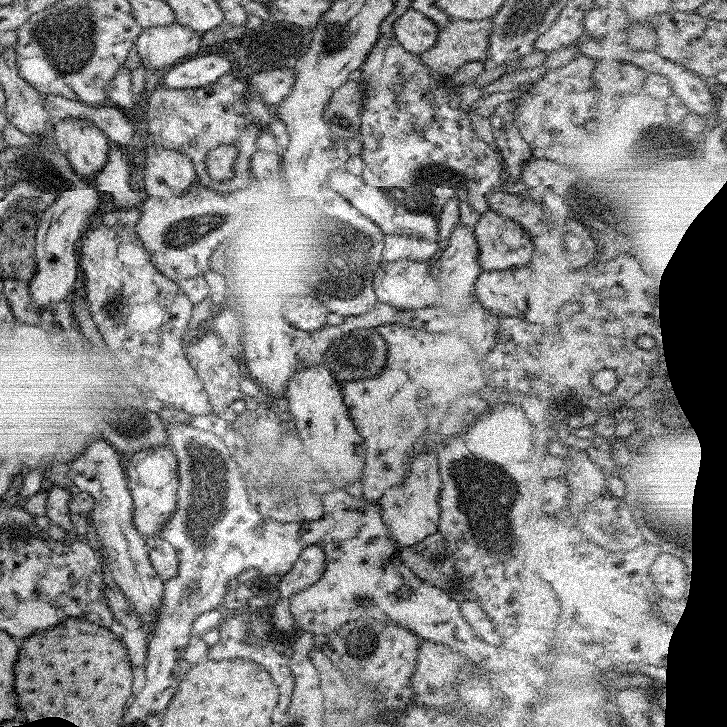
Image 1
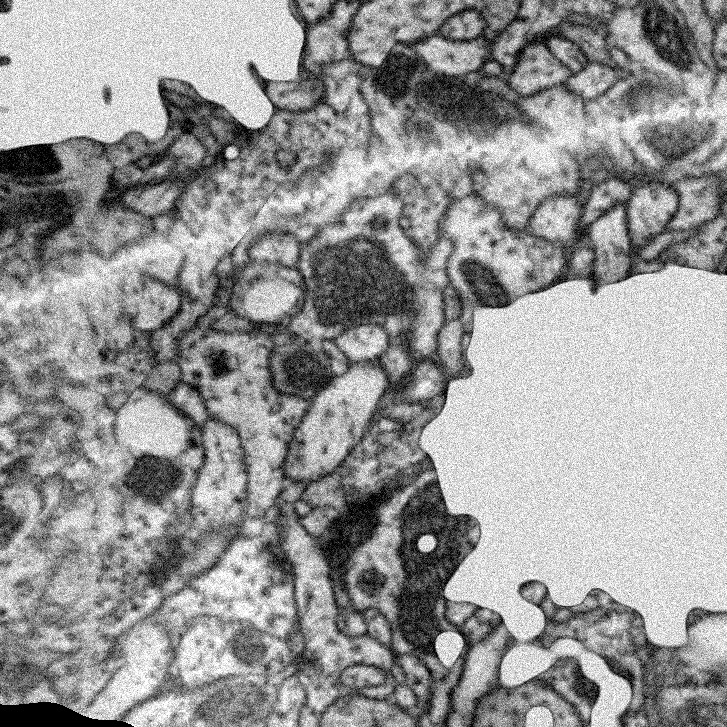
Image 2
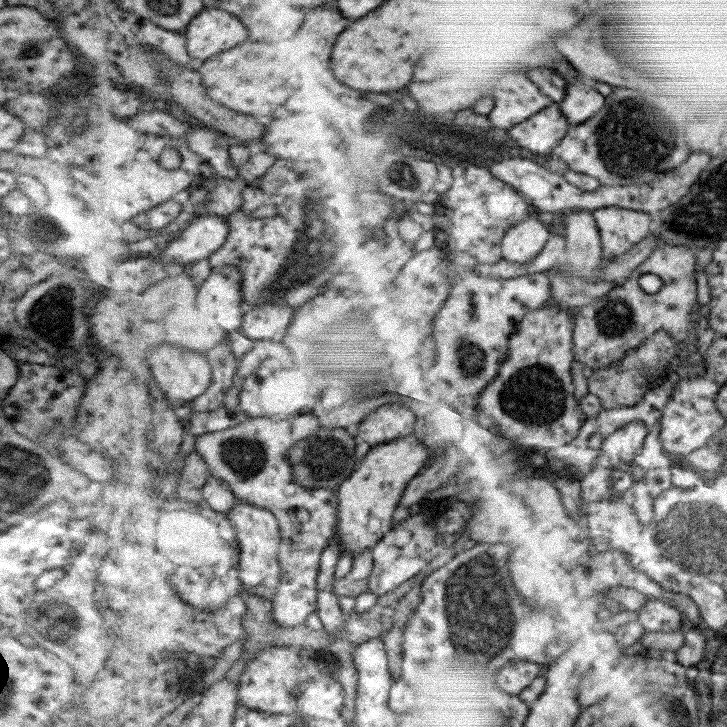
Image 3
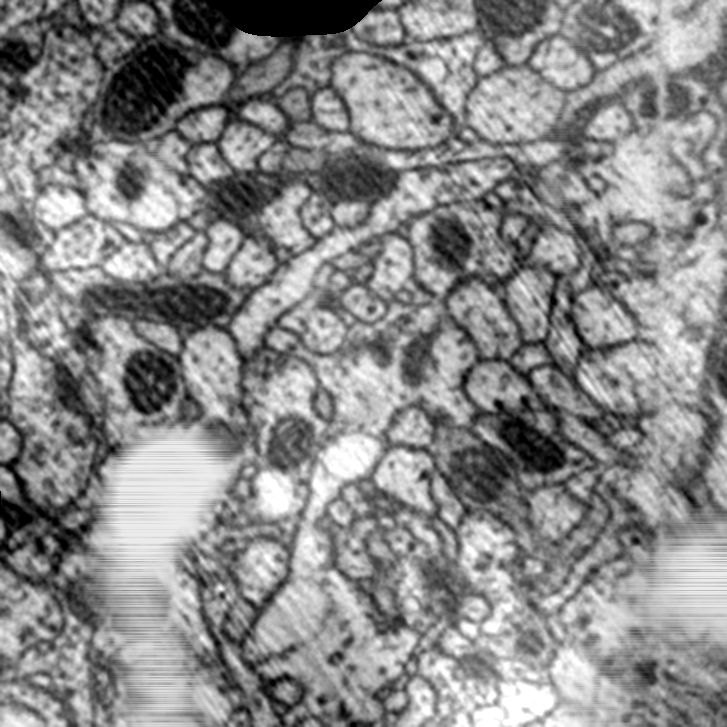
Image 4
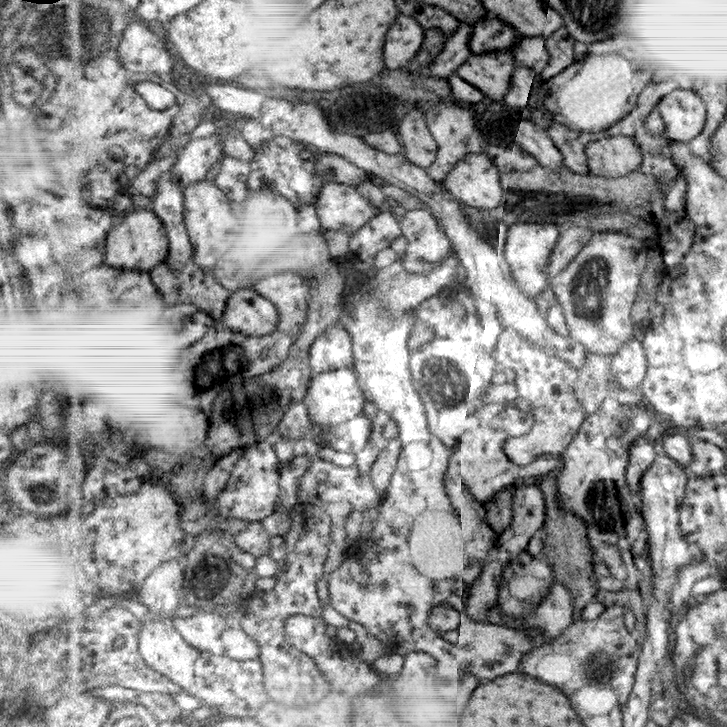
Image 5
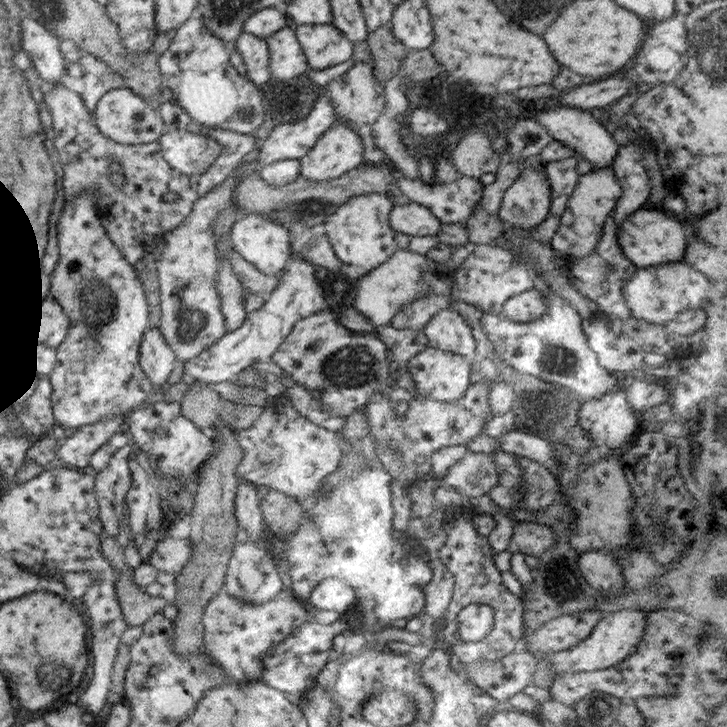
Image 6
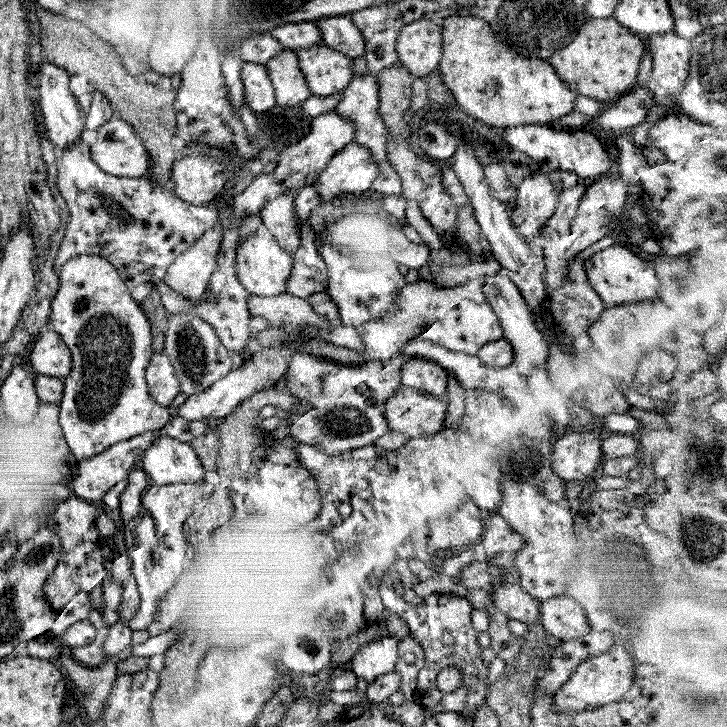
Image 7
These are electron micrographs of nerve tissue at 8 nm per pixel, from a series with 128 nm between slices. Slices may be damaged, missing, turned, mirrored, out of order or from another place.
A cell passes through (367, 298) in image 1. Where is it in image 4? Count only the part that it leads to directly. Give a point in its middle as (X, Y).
(317, 628)

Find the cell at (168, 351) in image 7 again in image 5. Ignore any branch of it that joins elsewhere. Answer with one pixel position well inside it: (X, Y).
(598, 290)

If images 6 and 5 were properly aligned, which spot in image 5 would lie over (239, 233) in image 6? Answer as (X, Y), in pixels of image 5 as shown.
(559, 225)

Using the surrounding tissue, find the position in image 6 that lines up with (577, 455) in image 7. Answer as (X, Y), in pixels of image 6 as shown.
(609, 397)

